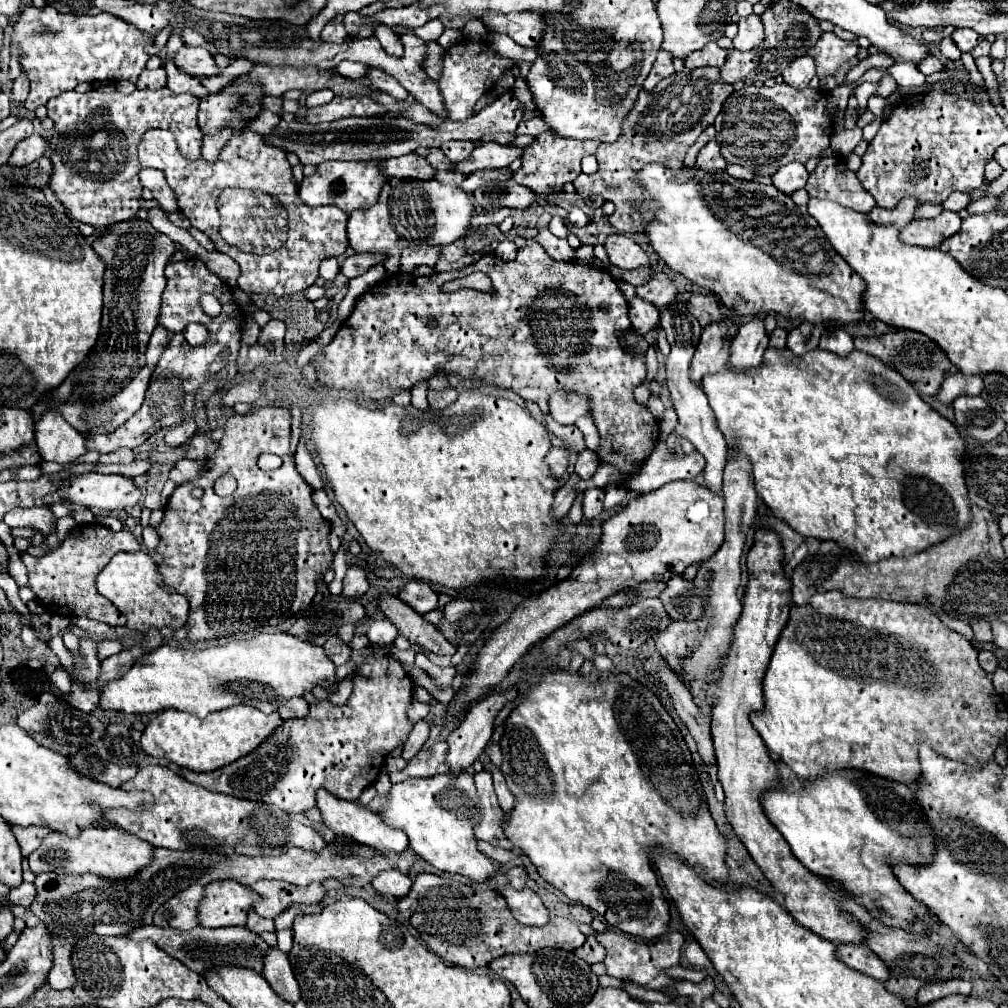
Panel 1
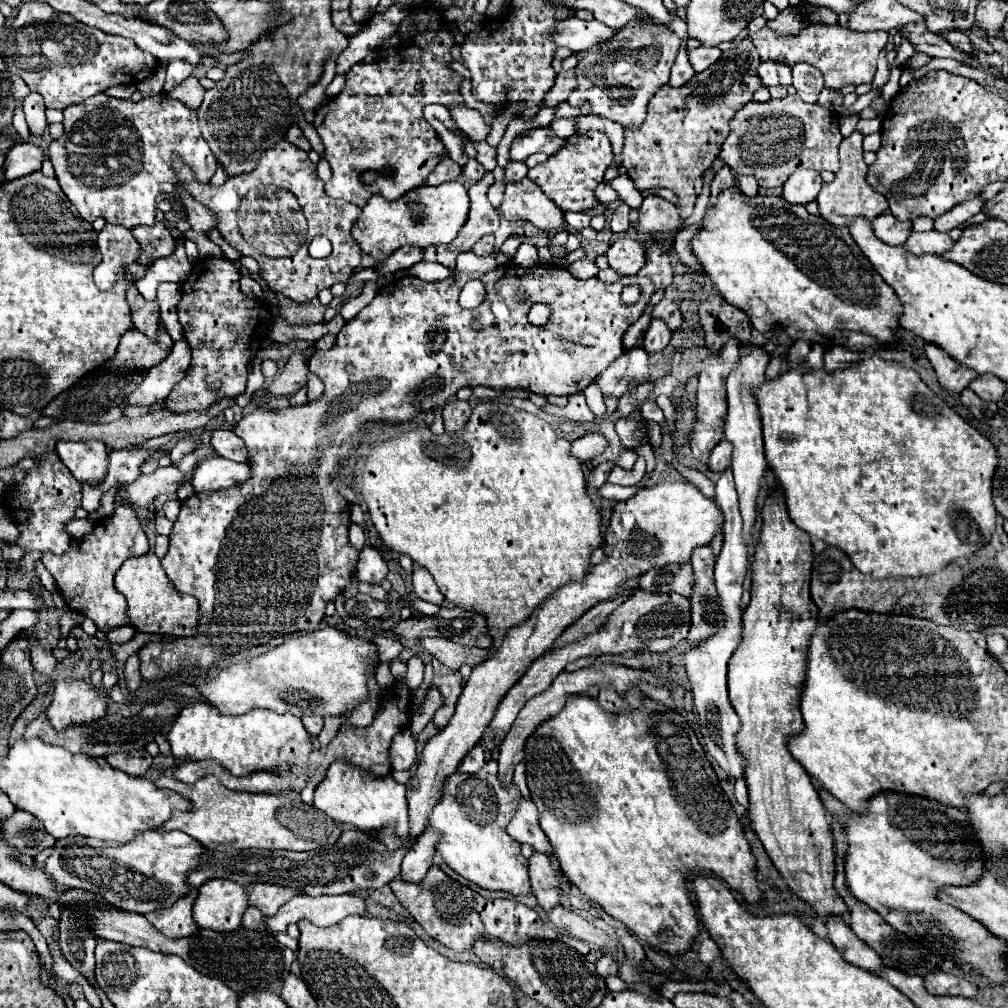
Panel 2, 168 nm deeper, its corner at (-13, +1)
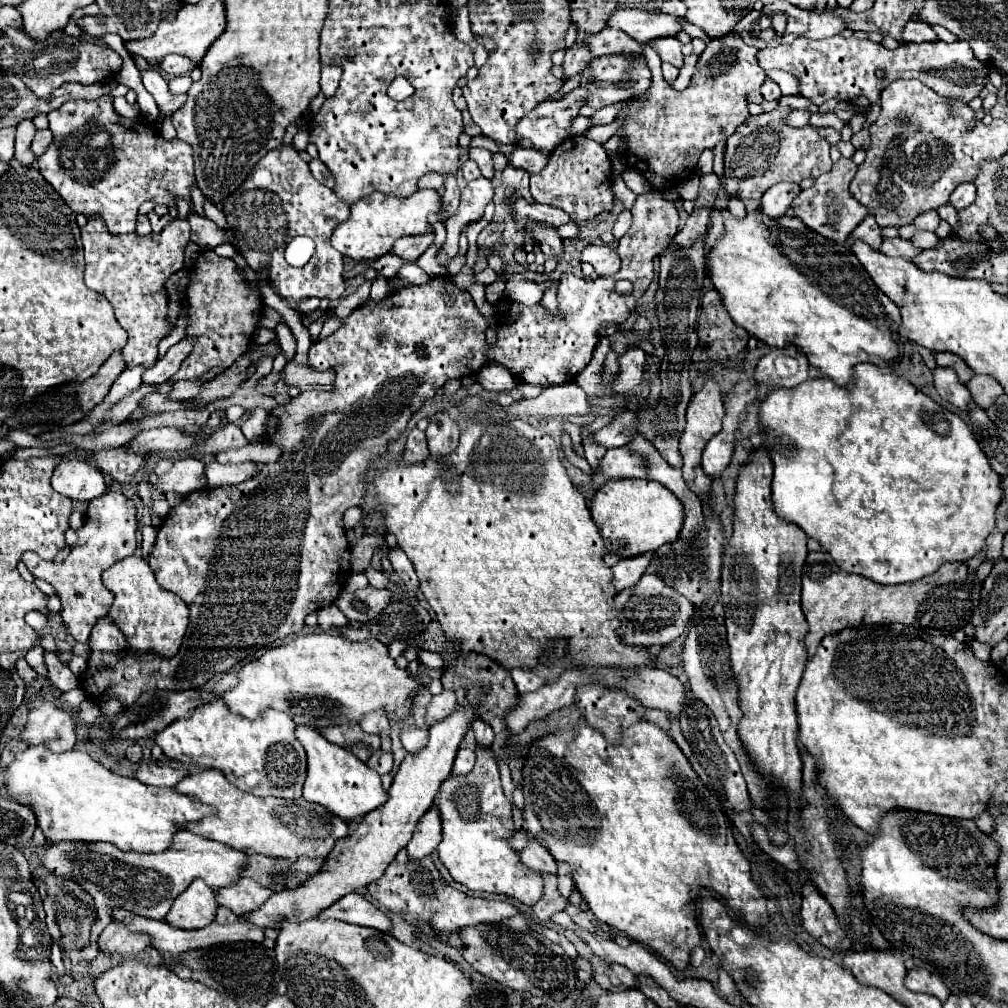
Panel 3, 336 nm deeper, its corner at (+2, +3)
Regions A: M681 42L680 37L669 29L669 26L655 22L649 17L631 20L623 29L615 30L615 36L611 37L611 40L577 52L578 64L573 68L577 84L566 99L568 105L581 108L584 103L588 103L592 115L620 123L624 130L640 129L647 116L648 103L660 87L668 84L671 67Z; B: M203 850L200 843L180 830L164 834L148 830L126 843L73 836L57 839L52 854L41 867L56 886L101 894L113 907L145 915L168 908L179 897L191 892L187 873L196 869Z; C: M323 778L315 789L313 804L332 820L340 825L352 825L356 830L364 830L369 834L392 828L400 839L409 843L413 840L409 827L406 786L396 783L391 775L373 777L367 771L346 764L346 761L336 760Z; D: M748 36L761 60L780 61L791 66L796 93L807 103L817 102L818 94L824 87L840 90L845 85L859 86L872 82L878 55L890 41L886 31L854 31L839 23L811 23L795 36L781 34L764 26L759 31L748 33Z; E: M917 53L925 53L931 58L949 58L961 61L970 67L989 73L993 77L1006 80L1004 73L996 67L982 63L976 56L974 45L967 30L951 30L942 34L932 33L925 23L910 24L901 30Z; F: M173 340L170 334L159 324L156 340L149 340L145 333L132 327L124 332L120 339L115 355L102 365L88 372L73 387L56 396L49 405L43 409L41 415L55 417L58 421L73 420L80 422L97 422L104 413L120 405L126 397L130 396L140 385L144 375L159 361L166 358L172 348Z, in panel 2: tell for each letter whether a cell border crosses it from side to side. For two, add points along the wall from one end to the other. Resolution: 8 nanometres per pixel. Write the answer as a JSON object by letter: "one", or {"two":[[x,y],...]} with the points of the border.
{"A":"one","B":"one","C":"one","D":{"two":[[791,66],[799,61],[812,64],[821,73],[825,86]]},"E":{"two":[[943,34],[943,37],[957,48],[975,53]]},"F":"one"}

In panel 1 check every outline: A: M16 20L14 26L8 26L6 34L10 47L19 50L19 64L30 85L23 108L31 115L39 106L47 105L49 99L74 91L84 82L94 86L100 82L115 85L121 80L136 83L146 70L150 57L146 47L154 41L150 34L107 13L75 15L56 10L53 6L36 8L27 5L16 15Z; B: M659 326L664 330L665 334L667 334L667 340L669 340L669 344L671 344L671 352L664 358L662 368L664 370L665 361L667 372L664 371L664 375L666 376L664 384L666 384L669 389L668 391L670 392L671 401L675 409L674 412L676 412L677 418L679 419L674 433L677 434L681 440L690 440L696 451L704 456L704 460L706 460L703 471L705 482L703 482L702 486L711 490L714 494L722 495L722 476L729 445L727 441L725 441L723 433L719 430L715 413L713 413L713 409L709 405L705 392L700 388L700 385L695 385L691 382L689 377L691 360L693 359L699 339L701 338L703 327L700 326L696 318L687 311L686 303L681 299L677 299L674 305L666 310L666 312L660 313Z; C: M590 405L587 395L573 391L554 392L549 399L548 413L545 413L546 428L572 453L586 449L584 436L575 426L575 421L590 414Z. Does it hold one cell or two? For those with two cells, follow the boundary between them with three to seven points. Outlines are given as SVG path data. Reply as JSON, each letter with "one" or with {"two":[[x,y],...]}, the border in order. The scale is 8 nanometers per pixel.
{"A":"one","B":"one","C":{"two":[[548,412],[560,423],[574,423]]}}

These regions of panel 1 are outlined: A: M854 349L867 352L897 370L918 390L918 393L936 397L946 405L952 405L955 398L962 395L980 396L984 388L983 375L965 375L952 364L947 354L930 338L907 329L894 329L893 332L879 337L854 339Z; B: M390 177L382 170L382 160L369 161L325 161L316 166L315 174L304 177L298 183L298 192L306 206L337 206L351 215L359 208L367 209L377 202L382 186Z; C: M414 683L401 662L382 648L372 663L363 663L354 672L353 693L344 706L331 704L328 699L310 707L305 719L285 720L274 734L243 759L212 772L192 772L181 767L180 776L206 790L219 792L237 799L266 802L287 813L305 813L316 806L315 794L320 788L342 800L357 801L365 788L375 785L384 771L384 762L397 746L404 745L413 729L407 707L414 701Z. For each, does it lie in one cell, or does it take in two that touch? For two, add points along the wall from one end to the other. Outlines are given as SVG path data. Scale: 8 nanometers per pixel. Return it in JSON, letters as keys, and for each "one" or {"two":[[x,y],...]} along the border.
{"A":{"two":[[958,371],[951,374],[940,385],[935,394],[936,396]]},"B":"one","C":"one"}

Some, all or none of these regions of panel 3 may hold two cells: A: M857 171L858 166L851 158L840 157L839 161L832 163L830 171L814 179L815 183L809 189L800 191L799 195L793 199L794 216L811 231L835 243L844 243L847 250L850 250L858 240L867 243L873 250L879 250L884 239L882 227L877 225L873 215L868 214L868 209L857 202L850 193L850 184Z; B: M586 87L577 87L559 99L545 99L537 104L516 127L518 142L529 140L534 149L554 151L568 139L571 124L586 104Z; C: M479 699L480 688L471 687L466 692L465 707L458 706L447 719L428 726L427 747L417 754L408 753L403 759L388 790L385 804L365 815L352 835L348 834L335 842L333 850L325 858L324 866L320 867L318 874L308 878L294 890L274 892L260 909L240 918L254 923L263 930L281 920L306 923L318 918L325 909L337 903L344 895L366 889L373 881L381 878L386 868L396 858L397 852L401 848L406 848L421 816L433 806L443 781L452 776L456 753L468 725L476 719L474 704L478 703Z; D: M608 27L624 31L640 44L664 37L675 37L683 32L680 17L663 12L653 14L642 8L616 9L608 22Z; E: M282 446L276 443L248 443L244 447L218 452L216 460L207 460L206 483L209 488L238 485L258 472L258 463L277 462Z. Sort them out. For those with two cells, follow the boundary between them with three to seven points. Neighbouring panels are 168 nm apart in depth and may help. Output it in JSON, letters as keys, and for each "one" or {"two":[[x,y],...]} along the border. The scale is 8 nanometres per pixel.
{"A":{"two":[[867,213],[866,217],[846,237],[844,242]]},"B":"one","C":"one","D":"one","E":{"two":[[216,459],[222,463],[238,463],[252,460],[257,464]]}}

